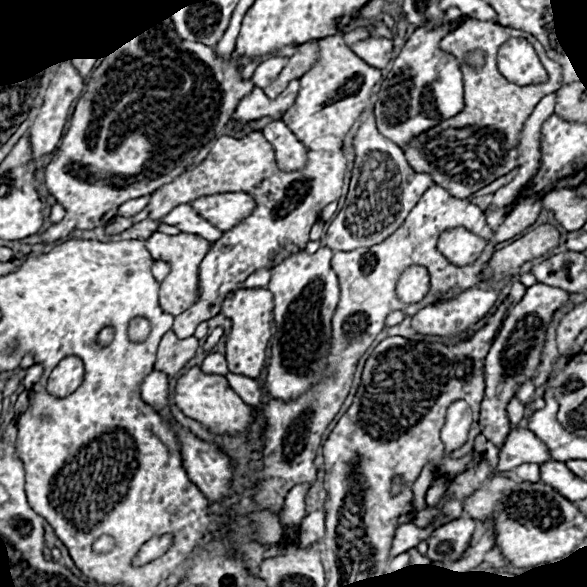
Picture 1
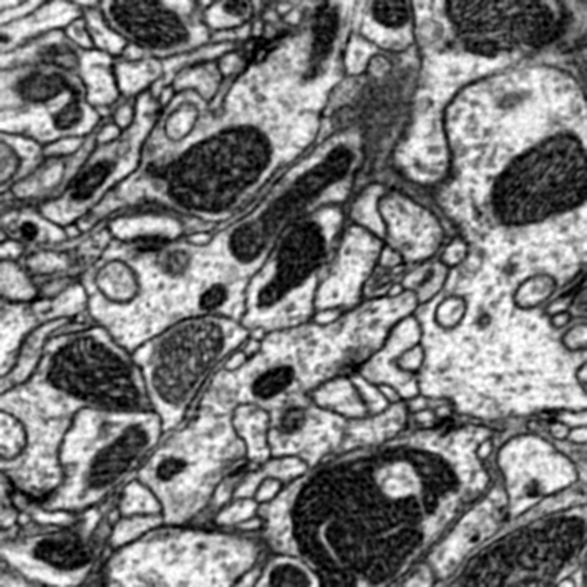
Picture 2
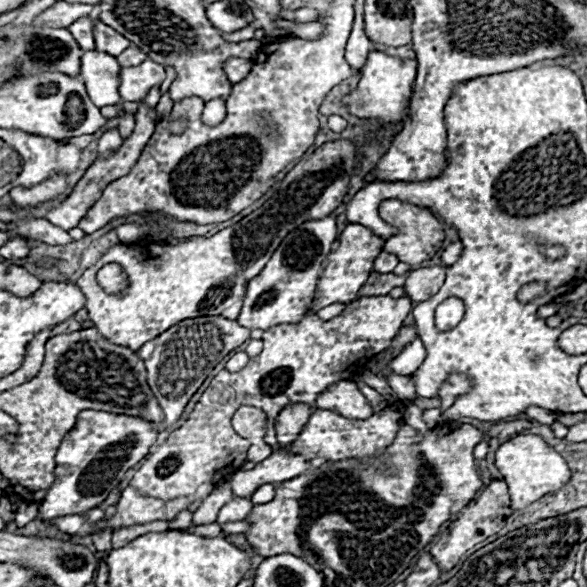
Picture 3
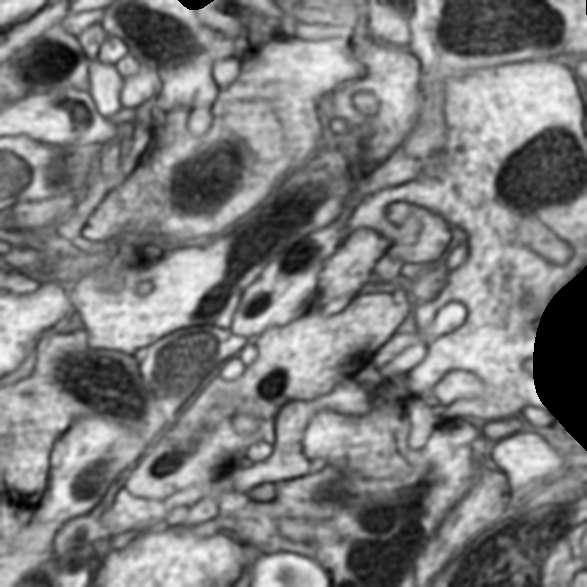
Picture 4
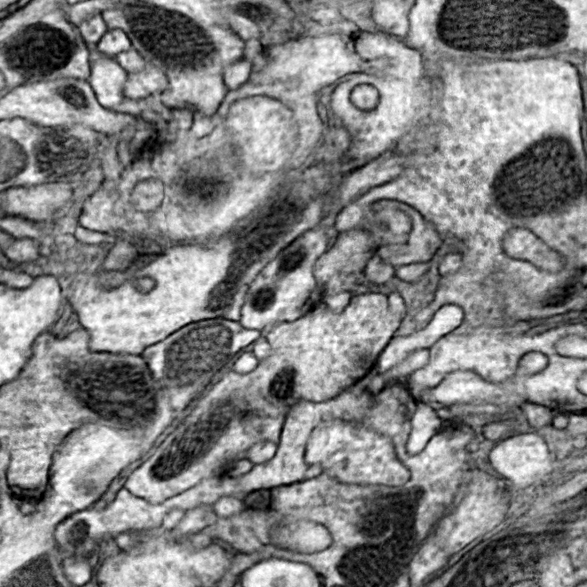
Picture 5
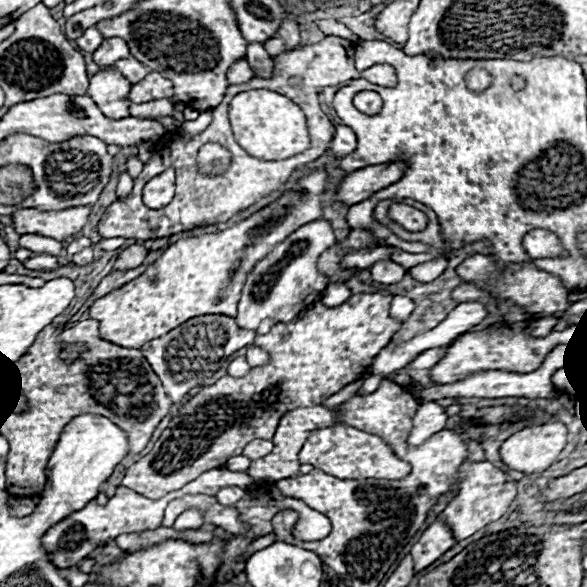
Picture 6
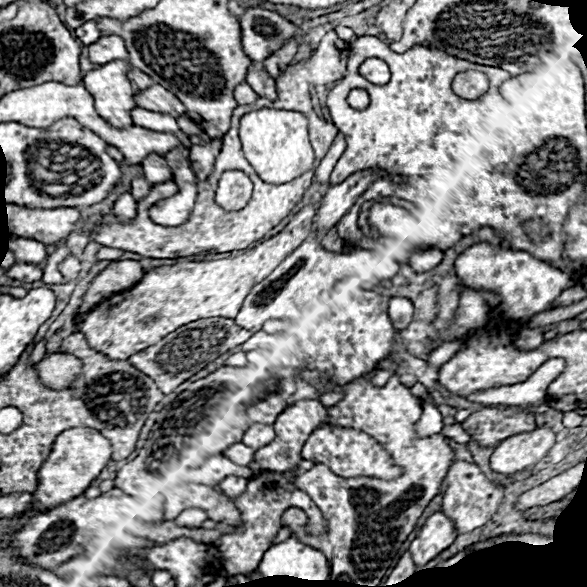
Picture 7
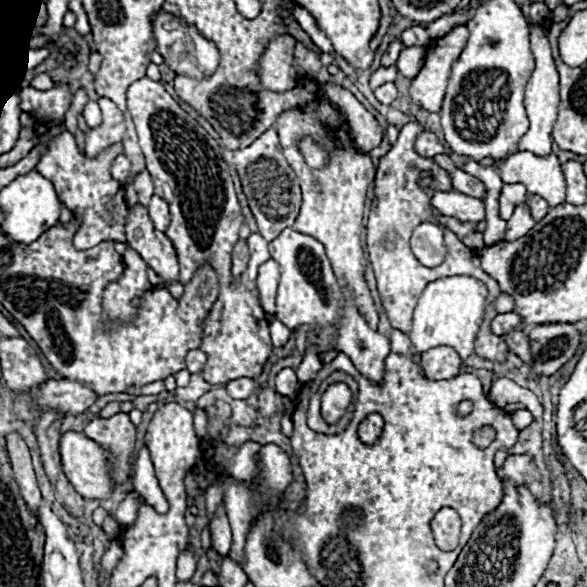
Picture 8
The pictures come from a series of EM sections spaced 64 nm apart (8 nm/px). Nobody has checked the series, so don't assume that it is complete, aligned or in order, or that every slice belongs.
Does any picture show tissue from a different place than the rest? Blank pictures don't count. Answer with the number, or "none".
none

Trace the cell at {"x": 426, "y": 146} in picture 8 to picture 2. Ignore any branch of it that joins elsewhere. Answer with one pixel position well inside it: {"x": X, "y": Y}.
{"x": 111, "y": 132}

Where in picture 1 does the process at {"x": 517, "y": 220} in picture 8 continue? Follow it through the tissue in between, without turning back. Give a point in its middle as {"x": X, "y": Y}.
{"x": 520, "y": 445}

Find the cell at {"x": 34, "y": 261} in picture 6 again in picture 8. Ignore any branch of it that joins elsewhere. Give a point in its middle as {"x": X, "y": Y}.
{"x": 391, "y": 54}

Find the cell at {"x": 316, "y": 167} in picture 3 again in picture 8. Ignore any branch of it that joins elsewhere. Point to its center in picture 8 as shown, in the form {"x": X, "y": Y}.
{"x": 332, "y": 203}

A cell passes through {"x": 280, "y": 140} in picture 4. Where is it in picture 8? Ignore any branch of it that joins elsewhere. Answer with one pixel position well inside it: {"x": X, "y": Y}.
{"x": 448, "y": 313}

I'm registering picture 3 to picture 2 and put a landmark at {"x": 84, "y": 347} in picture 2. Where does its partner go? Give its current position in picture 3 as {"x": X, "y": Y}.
{"x": 84, "y": 347}

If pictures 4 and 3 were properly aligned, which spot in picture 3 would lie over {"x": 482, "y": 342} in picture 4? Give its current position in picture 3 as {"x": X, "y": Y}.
{"x": 482, "y": 337}

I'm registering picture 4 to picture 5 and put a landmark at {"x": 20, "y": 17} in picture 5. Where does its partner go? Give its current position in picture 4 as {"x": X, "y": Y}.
{"x": 23, "y": 31}

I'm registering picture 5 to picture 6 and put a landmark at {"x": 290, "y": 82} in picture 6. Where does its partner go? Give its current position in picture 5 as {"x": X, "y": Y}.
{"x": 287, "y": 84}

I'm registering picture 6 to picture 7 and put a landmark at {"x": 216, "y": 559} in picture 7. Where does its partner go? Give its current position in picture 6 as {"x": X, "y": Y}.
{"x": 203, "y": 565}

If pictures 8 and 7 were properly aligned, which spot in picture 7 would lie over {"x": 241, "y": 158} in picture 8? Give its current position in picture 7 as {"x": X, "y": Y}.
{"x": 167, "y": 378}

